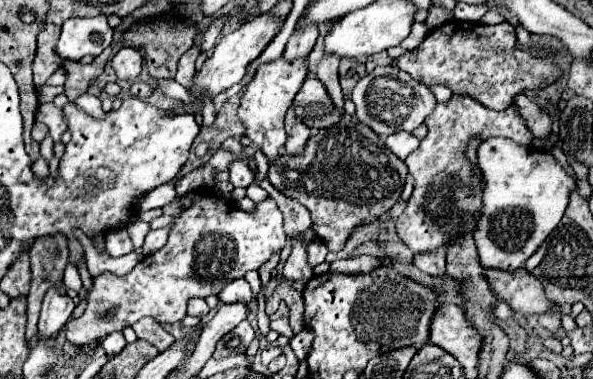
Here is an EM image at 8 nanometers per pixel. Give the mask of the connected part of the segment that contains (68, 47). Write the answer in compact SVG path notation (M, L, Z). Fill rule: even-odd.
M106 16L94 18L70 18L62 26L60 40L56 44L56 54L64 60L82 60L84 56L98 56L110 46L114 30L108 26Z

